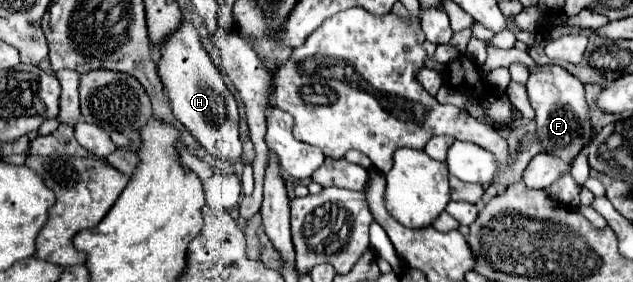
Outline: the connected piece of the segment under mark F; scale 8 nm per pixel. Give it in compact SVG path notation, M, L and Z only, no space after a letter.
M544 64L538 66L538 70L530 70L526 88L528 88L528 100L536 114L534 118L536 136L542 146L542 152L554 154L564 162L572 162L594 134L588 120L588 102L584 94L584 84L578 78L574 78L568 70L554 64Z

